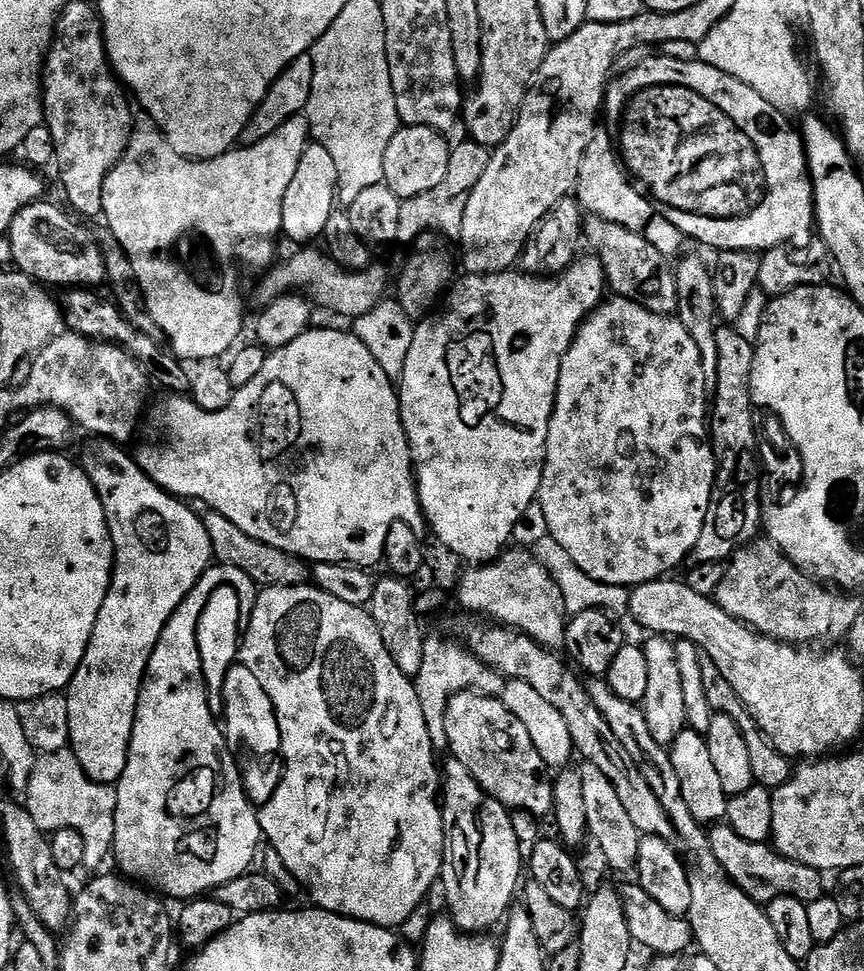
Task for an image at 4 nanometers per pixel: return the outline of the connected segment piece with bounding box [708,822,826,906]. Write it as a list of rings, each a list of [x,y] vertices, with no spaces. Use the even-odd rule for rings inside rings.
[[[721,822],[708,833],[710,846],[714,850],[714,858],[726,870],[726,874],[738,885],[754,903],[766,906],[774,902],[774,898],[789,896],[798,898],[804,904],[809,904],[825,895],[825,873],[814,866],[802,866],[802,862],[786,858],[771,846],[762,846],[758,842],[746,842],[746,838],[738,838],[727,823]]]

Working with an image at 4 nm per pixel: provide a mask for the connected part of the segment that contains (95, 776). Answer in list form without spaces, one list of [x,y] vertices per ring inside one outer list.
[[[92,438],[89,441],[78,460],[96,487],[104,507],[112,535],[114,567],[106,602],[102,602],[102,610],[98,610],[98,622],[94,622],[94,634],[90,634],[86,654],[66,689],[70,710],[68,742],[70,751],[78,758],[82,770],[89,778],[99,784],[112,786],[126,770],[140,687],[148,669],[150,654],[154,654],[154,646],[158,646],[158,638],[162,638],[166,622],[170,622],[174,610],[178,610],[186,594],[194,590],[214,557],[210,534],[206,534],[203,519],[199,515],[195,516],[183,499],[173,496],[165,488],[159,488],[137,466],[135,459],[129,453],[128,456],[124,453],[125,449],[121,445],[103,438]]]

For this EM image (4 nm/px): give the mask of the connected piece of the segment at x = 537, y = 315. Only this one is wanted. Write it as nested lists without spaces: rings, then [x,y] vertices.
[[[588,254],[585,260],[583,258],[573,260],[571,266],[559,276],[529,276],[520,270],[491,272],[485,276],[475,274],[462,276],[451,285],[443,301],[444,309],[442,304],[439,310],[425,315],[424,319],[415,325],[410,342],[410,354],[406,354],[406,366],[398,381],[398,395],[402,426],[410,442],[412,463],[416,470],[416,493],[420,495],[420,509],[424,511],[424,519],[428,521],[431,535],[436,535],[433,537],[455,556],[460,557],[461,561],[477,565],[495,560],[509,547],[514,526],[526,514],[531,504],[537,503],[544,473],[544,455],[550,418],[554,414],[558,374],[562,370],[562,358],[566,358],[566,350],[570,350],[581,322],[605,299],[606,277],[600,261],[592,254]]]

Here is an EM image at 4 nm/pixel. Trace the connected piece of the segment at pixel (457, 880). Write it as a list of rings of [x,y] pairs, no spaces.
[[[454,759],[442,768],[442,811],[444,814],[444,867],[442,888],[448,899],[447,915],[465,934],[484,934],[507,917],[513,907],[512,895],[521,887],[522,849],[514,838],[509,809],[503,808]]]

